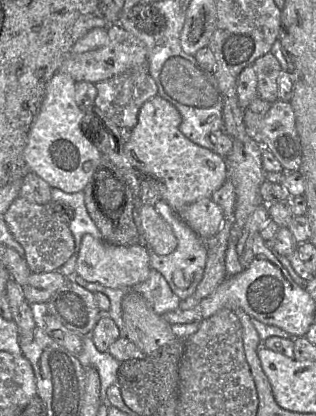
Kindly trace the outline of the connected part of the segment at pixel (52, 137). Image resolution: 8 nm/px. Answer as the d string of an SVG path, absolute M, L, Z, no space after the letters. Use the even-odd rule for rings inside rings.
M58 71L53 75L23 151L29 172L66 193L83 191L102 157L88 126L82 125L85 113L75 101L75 83L66 73Z

